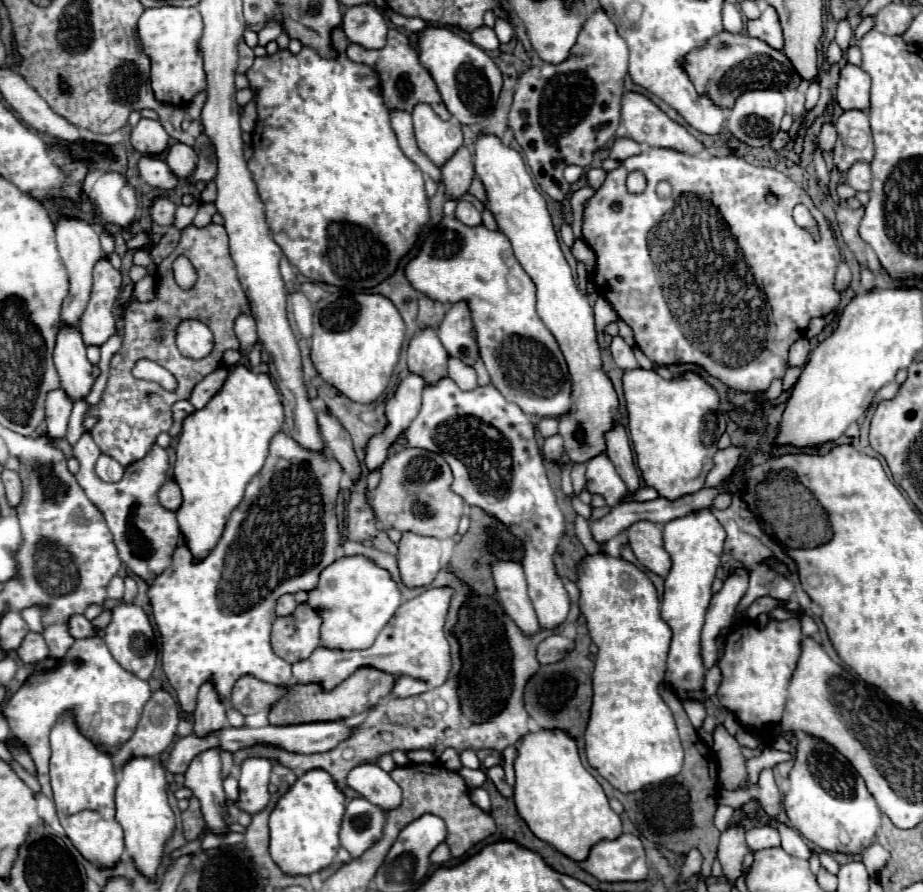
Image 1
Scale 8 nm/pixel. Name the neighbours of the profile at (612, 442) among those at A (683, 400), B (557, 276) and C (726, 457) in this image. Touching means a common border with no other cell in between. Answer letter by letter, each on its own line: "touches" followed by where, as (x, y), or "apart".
A: touches (634, 453)
B: touches (604, 435)
C: apart

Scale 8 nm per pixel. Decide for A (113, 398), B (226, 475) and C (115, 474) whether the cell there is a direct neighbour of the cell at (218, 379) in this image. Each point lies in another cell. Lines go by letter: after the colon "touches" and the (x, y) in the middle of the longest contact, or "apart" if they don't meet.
A: touches (202, 379)
B: touches (215, 394)
C: apart

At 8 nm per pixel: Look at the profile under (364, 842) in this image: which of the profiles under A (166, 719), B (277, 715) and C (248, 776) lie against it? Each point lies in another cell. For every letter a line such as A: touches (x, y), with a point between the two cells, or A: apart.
A: apart
B: apart
C: apart

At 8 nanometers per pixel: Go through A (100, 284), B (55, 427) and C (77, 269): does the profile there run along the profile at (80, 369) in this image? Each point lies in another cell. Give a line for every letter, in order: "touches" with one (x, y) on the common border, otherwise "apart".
A: touches (81, 337)
B: touches (66, 395)
C: touches (70, 325)

